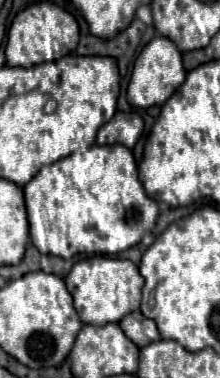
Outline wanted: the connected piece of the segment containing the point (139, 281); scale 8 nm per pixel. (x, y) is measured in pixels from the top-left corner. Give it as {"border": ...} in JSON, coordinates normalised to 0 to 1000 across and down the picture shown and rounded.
{"border":[[[427,675],[373,685],[336,696],[327,717],[291,743],[336,786],[336,812],[373,854],[409,854],[409,860],[536,854],[573,828],[600,828],[609,817],[636,812],[655,733],[636,728],[627,706],[582,685],[491,680],[491,675]]]}

